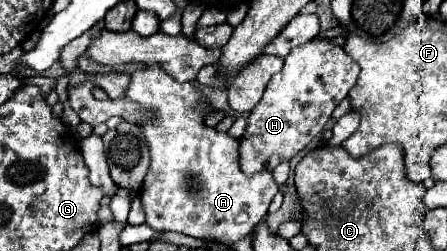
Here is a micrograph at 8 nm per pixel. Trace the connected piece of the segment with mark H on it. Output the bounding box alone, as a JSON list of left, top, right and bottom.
[239,40,359,176]

